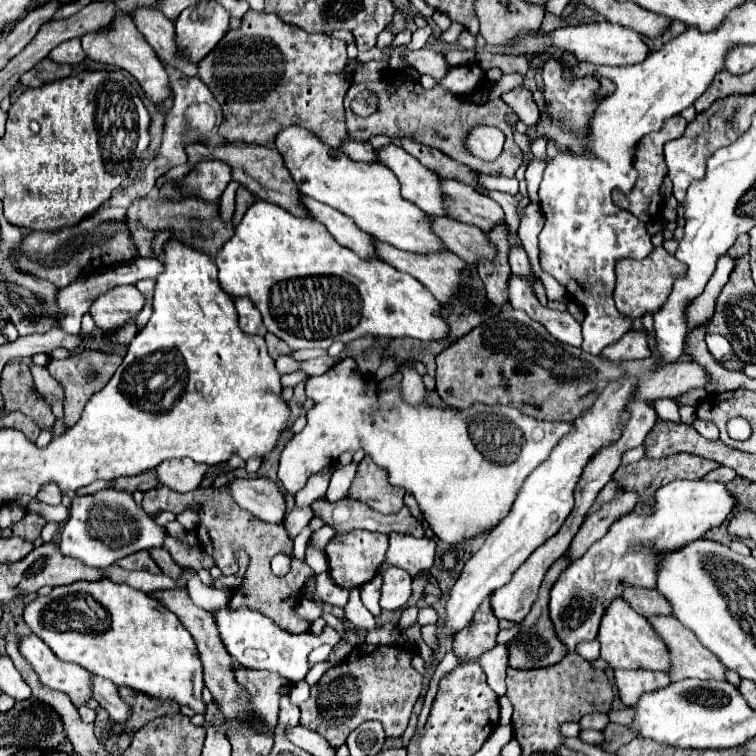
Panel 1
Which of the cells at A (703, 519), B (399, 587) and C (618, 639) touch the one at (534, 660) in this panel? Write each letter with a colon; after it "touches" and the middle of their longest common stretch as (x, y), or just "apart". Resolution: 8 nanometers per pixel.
A: touches (548, 611)
B: apart
C: apart

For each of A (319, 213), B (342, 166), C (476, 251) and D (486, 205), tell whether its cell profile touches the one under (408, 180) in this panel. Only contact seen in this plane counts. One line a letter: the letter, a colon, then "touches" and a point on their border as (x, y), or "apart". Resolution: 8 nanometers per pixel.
A: apart
B: touches (399, 187)
C: touches (437, 214)
D: touches (441, 196)

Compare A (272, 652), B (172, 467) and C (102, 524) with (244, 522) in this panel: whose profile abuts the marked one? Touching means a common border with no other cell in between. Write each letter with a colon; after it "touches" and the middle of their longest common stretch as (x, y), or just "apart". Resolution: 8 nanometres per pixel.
A: touches (268, 618)
B: touches (176, 491)
C: touches (147, 512)

